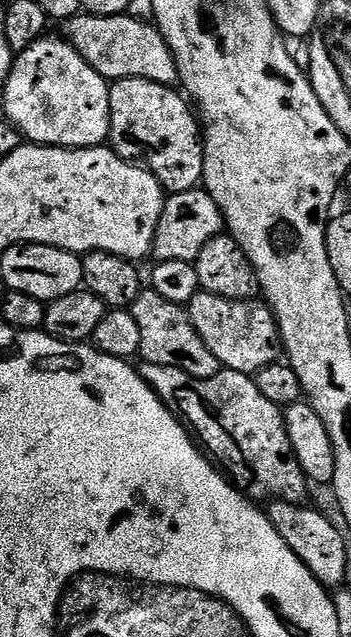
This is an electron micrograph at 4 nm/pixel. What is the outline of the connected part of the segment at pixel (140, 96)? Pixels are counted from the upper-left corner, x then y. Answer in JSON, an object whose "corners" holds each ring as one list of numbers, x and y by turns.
{"corners":[[116,79,108,88,115,150,125,159,139,161,147,167,168,193,195,191,201,186,204,177,204,141,201,124,200,127,196,124,197,116,190,106,189,100,179,90,177,90,178,92,174,90,176,89,169,84,156,83,152,79]]}

